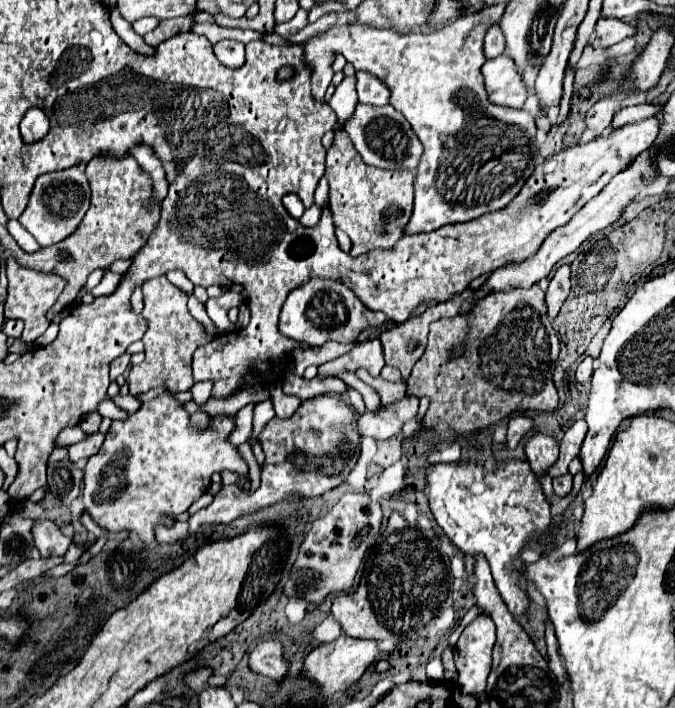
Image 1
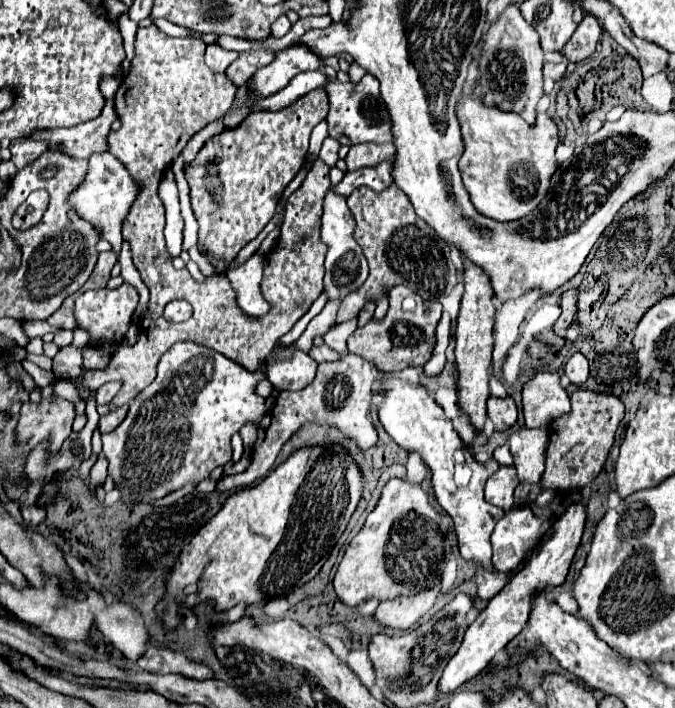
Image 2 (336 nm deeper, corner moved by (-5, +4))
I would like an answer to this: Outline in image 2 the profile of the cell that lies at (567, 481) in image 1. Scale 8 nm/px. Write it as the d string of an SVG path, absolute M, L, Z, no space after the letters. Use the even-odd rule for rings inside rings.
M586 390L574 392L570 400L572 400L570 414L550 424L546 472L540 484L520 483L514 492L516 503L534 502L538 492L544 488L556 488L556 490L564 490L572 486L584 488L592 480L592 476L596 476L602 470L606 456L614 444L616 428L624 418L624 404L616 396L600 394L600 392L586 392Z

